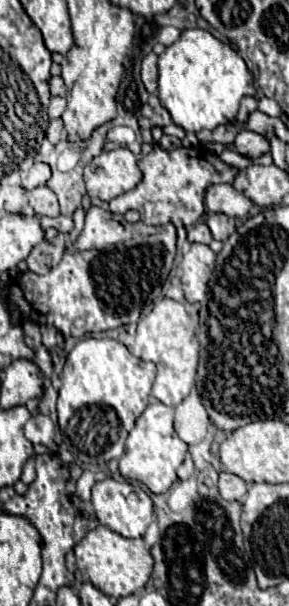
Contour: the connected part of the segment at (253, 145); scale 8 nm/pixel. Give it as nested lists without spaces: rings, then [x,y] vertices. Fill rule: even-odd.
[[[244,130],[236,136],[234,146],[236,146],[236,152],[240,152],[242,156],[248,156],[248,158],[258,158],[260,154],[270,150],[270,144],[264,136],[260,136],[256,132],[248,132],[248,130]]]

